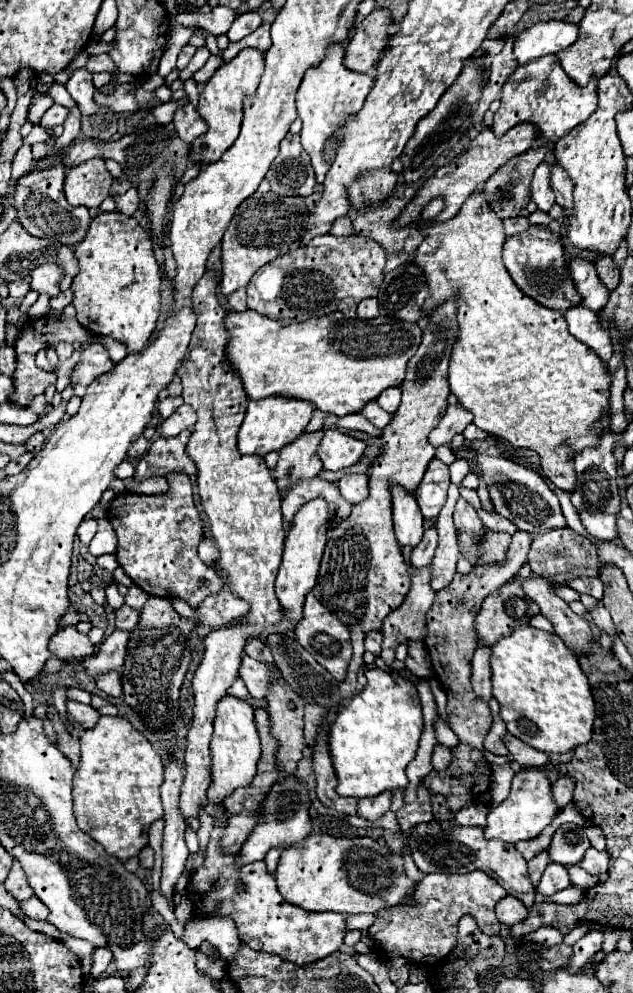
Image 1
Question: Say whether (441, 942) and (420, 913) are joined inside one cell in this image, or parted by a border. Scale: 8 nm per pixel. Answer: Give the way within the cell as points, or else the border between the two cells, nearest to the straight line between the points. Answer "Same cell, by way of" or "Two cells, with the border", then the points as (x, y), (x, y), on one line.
Same cell, by way of (436, 925)

